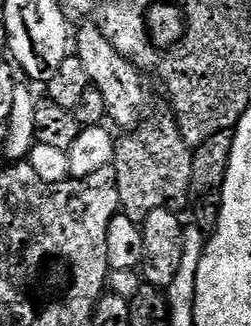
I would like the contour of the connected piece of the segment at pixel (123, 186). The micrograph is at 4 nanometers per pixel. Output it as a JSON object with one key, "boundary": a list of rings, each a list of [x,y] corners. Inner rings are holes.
{"boundary":[[[149,116],[116,141],[114,176],[120,184],[121,210],[129,215],[147,215],[159,209],[184,211],[189,208],[188,173],[192,170],[192,149],[182,139],[175,116],[167,116]]]}

